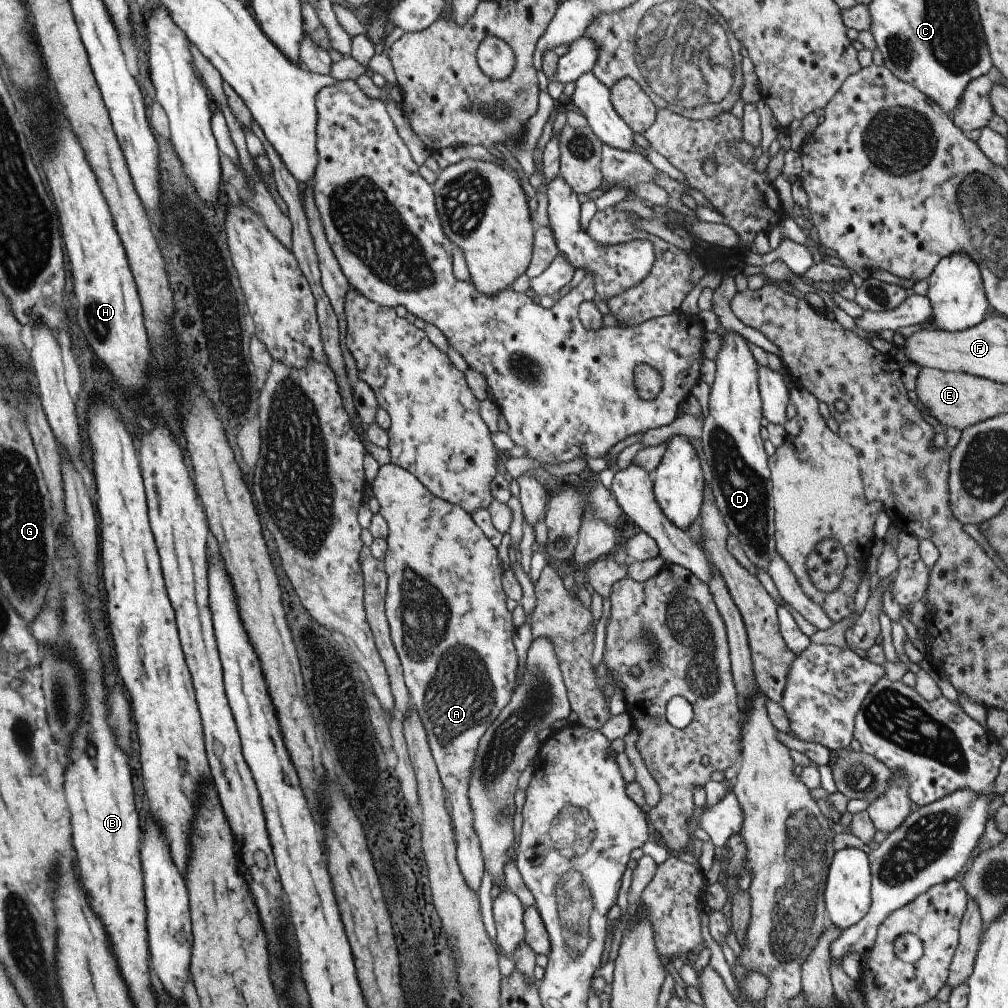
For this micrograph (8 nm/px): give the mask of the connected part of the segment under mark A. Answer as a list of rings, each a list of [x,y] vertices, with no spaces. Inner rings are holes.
[[[392,462],[382,465],[372,487],[373,497],[380,504],[379,513],[389,528],[383,562],[387,574],[385,615],[391,639],[402,664],[412,703],[425,728],[451,810],[457,862],[468,888],[478,892],[485,866],[480,840],[472,826],[474,816],[468,800],[470,768],[480,738],[510,702],[519,667],[513,643],[517,628],[512,623],[512,614],[506,606],[508,597],[502,588],[505,571],[498,562],[497,546],[490,543],[472,516],[462,506],[434,496],[406,469]]]

